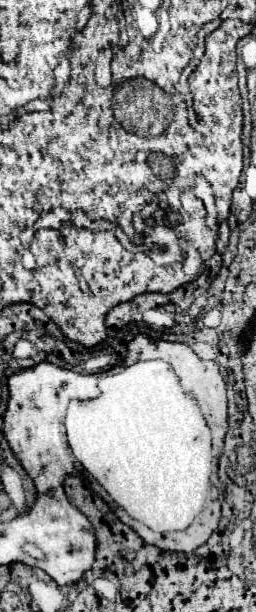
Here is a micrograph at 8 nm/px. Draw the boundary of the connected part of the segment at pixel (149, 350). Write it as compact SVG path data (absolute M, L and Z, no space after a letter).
M139 334L139 336L135 336L133 342L129 342L127 360L123 364L129 366L129 364L135 364L139 360L165 360L175 368L183 386L199 400L199 404L203 408L203 414L205 414L205 418L211 426L211 432L213 432L213 446L223 446L223 438L227 434L227 392L225 392L225 382L219 374L217 362L201 360L189 344L167 342L167 340L151 340L145 334Z

